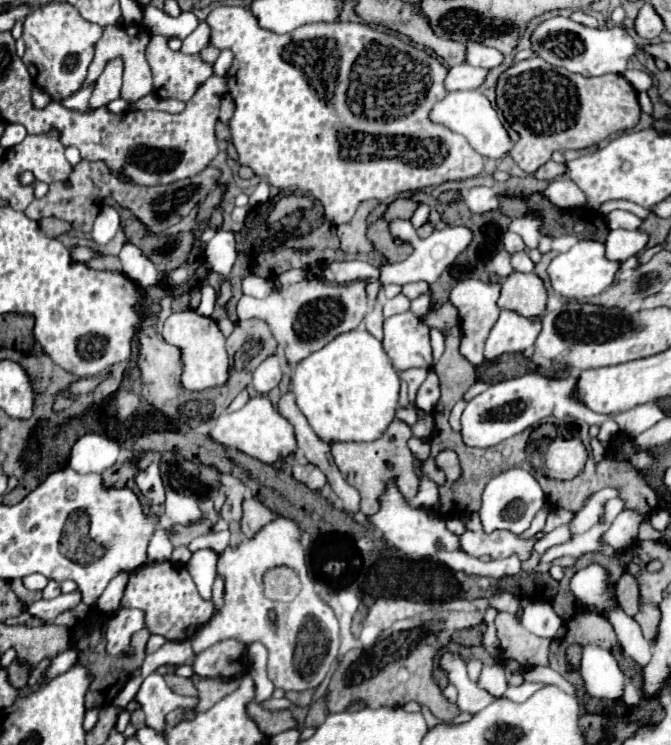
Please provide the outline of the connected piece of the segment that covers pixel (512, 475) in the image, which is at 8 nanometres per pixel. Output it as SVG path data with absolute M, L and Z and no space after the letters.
M512 468L506 470L498 476L494 476L484 494L482 494L482 508L480 508L480 520L482 520L482 528L486 532L498 530L498 528L506 528L512 530L514 534L522 534L524 530L530 528L536 512L546 504L546 496L540 488L540 484L534 480L534 476L522 468Z

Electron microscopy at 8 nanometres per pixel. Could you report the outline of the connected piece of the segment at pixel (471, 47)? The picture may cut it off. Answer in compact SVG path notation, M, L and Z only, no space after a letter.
M466 44L468 46L468 64L472 66L482 66L486 70L496 68L504 62L504 54L498 52L496 48L484 46L484 44Z

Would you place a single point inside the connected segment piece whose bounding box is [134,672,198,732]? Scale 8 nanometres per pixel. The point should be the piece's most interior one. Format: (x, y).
(155, 697)

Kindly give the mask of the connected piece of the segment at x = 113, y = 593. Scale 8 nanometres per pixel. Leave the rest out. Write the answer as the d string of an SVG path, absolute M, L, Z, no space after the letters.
M122 572L120 576L116 576L108 584L108 588L104 590L104 594L98 600L100 612L108 612L108 616L110 616L110 614L114 614L120 608L120 598L122 598L122 590L126 586L126 580L128 580L128 572Z

